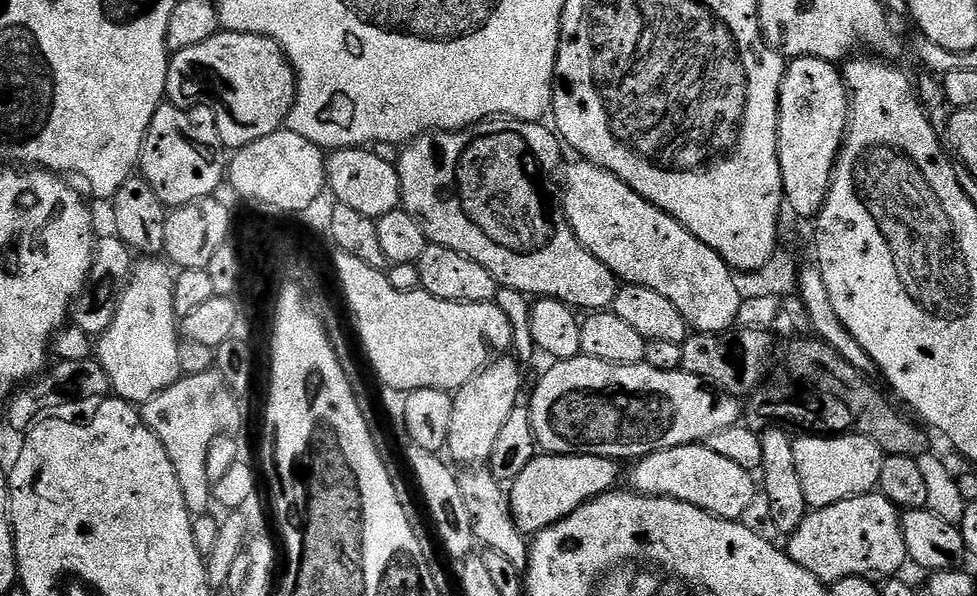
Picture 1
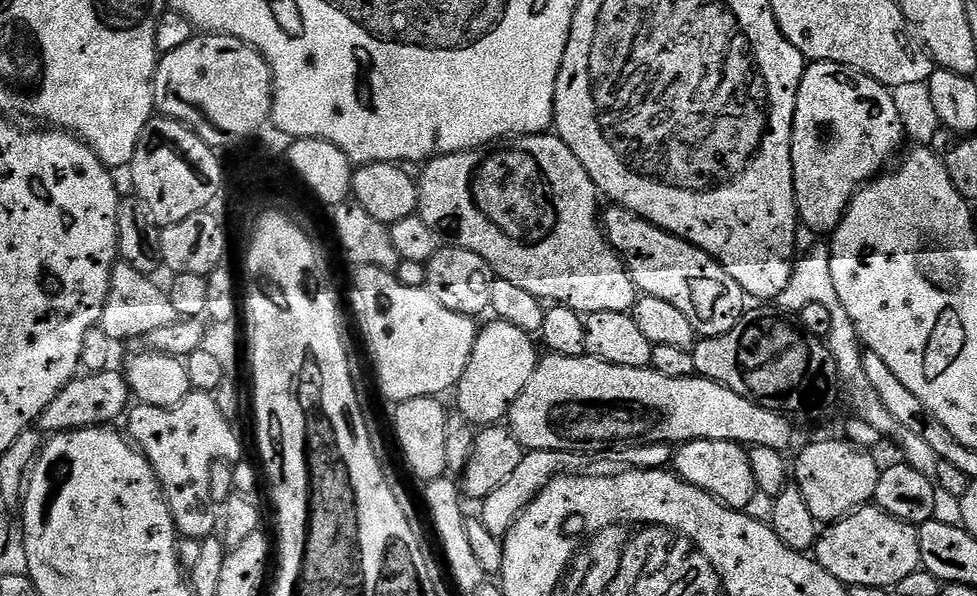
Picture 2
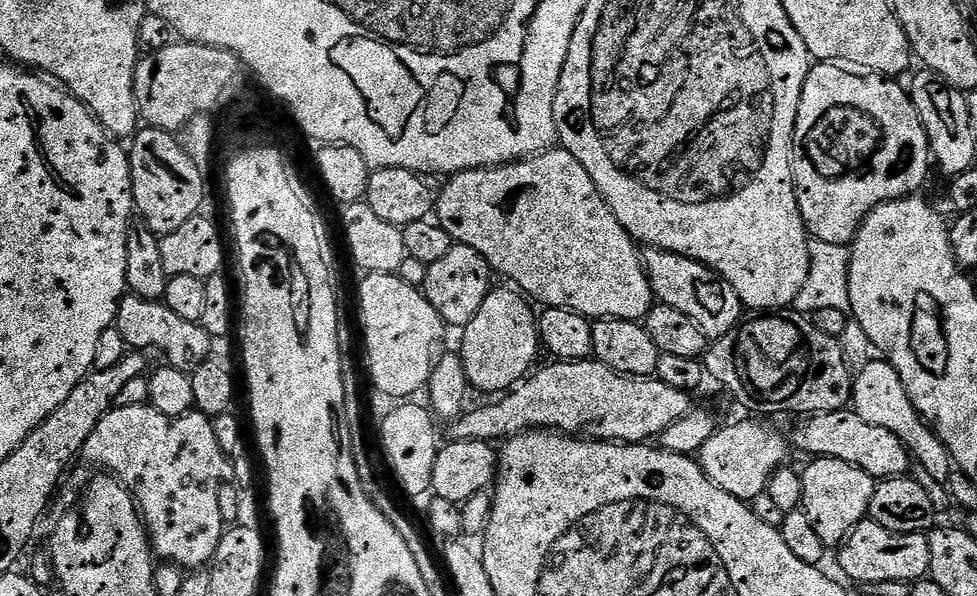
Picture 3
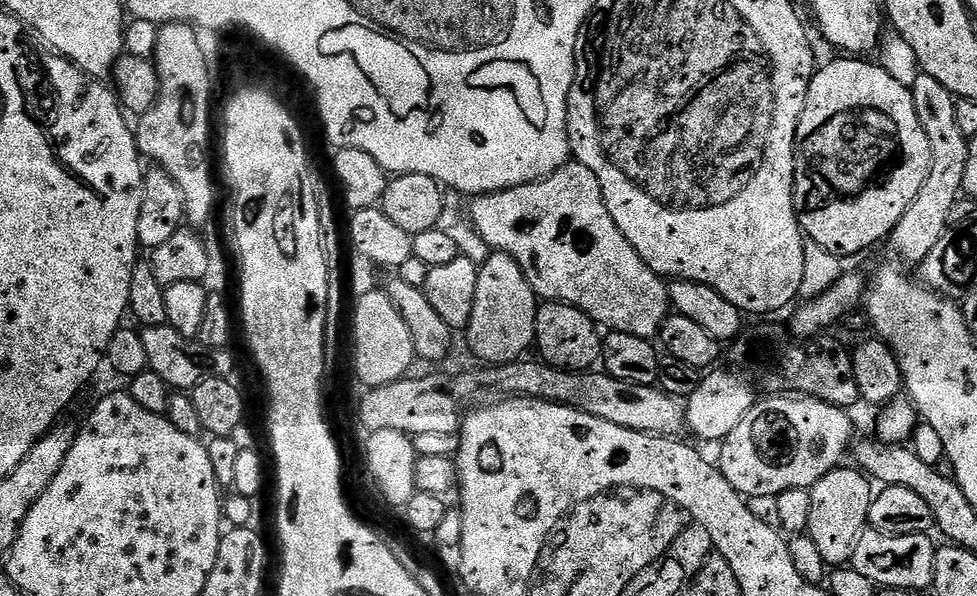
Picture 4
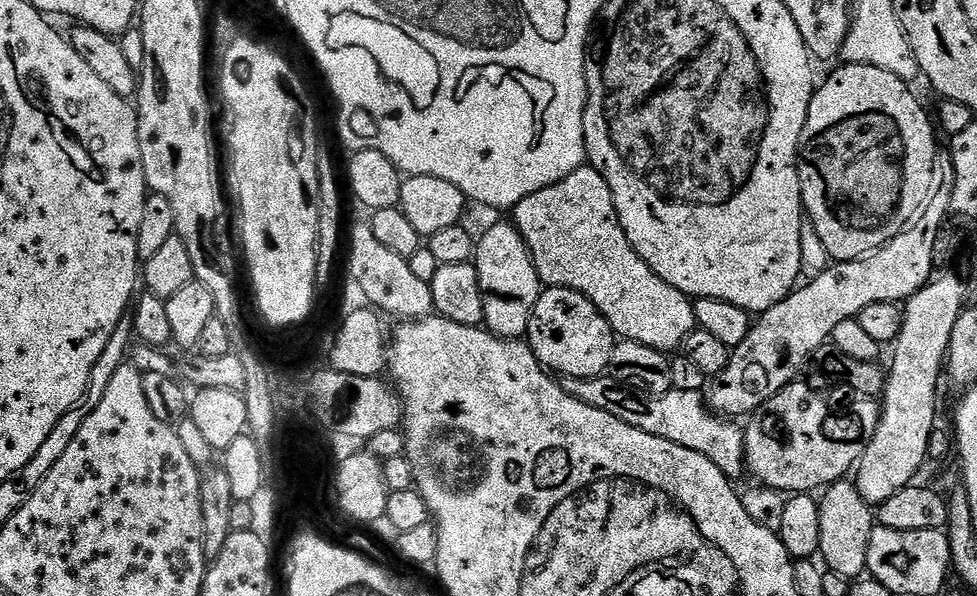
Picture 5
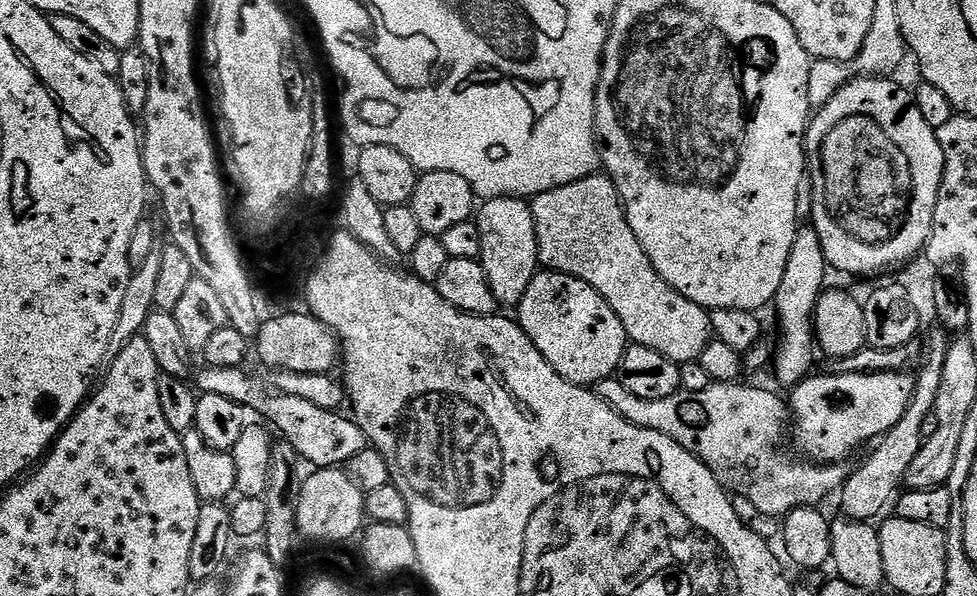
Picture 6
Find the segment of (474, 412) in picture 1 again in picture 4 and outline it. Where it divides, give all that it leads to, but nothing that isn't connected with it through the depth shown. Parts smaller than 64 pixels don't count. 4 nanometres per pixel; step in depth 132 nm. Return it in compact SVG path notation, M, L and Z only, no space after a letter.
M493 251L485 264L479 265L478 290L474 294L474 310L466 329L468 344L477 361L488 366L511 364L521 359L536 338L538 297L530 286L520 263L505 252Z

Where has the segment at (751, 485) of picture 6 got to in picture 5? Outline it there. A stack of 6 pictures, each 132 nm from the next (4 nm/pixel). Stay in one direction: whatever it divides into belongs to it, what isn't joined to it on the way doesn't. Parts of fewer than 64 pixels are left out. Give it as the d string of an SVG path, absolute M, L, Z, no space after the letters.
M607 375L597 376L594 380L565 379L562 385L571 396L586 402L586 406L606 410L606 414L614 414L614 418L626 422L626 426L646 430L646 434L666 438L666 442L678 442L678 446L686 446L686 450L698 450L698 454L710 458L710 462L714 462L714 466L718 466L718 470L733 482L745 475L744 428L731 419L717 416L699 392L673 388L661 396L651 396L637 388L628 388Z

